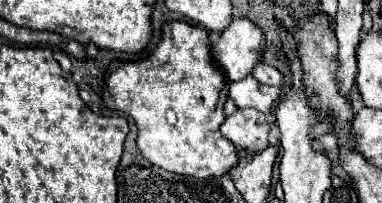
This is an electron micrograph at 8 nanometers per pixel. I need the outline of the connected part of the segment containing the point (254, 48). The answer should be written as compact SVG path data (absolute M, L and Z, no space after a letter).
M234 16L230 26L220 32L214 44L214 58L224 68L230 82L244 80L262 60L264 34L248 18Z

